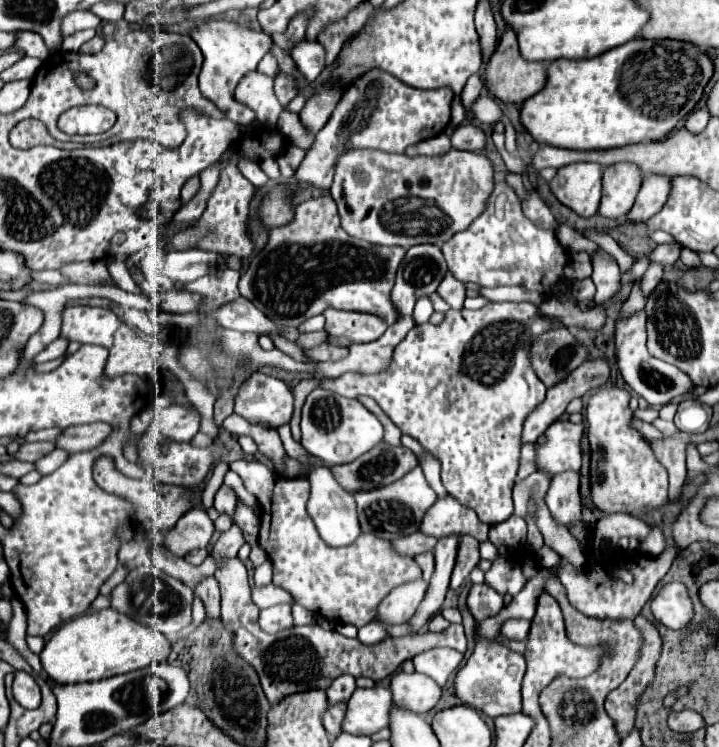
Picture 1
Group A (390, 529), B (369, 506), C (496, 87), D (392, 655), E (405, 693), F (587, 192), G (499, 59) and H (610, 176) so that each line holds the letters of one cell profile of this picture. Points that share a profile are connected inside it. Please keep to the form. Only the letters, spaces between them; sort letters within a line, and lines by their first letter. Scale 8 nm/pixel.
A B
C G
D
E
F
H

